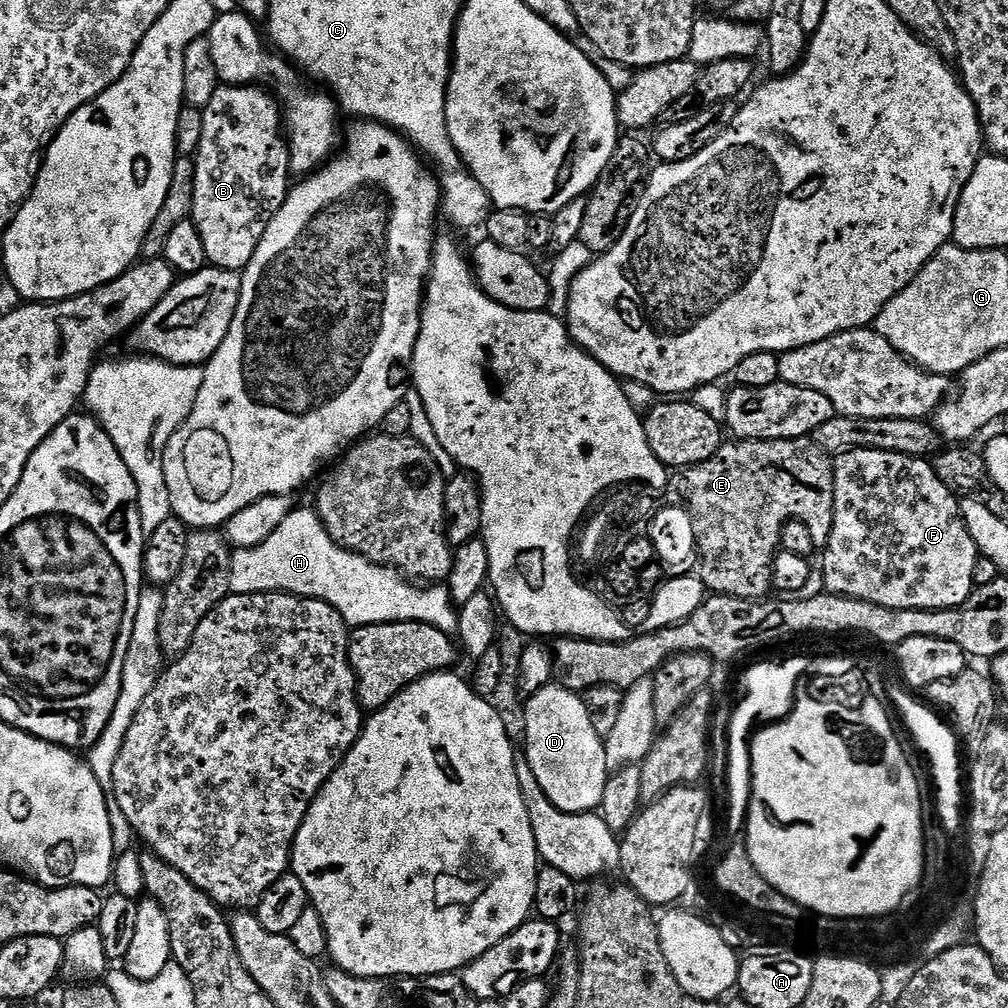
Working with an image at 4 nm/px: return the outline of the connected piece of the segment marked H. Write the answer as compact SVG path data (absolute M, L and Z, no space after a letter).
M297 507L266 542L233 551L228 587L231 595L289 592L291 596L325 600L353 626L403 620L423 624L438 622L444 606L440 604L440 594L422 594L422 586L405 578L397 569L376 564L337 543L320 519L320 513L308 508Z

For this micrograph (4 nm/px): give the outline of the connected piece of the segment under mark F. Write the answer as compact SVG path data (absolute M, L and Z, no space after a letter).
M859 448L853 452L845 452L835 461L836 465L836 502L832 533L828 536L828 553L824 556L824 574L826 576L827 591L837 596L849 596L855 600L866 600L871 604L886 606L890 610L938 610L939 608L961 608L967 604L977 587L976 567L982 564L980 547L974 542L970 530L964 521L962 500L953 489L936 473L935 467L927 459L874 450L873 448Z

